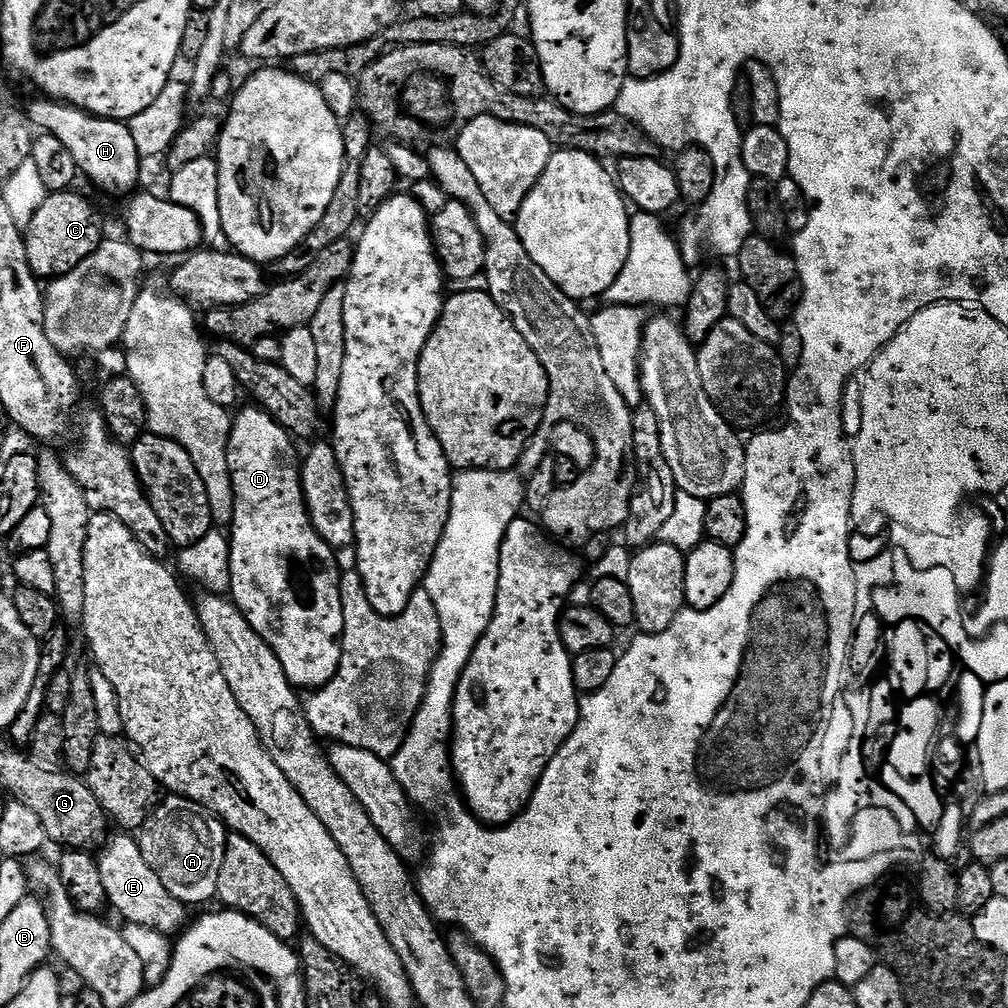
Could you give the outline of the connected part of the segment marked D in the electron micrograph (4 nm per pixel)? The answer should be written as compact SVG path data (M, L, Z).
M241 407L235 413L232 421L232 433L228 439L228 468L232 471L232 485L234 486L234 514L230 525L232 546L230 550L230 582L232 583L230 599L236 605L237 610L246 618L246 622L250 622L254 631L268 643L270 650L274 650L278 662L282 662L282 670L290 683L300 690L303 688L319 690L331 682L340 665L340 637L344 634L344 615L342 614L342 598L340 597L342 568L336 565L337 553L314 530L308 517L308 507L304 501L304 491L300 481L302 460L299 455L296 457L295 446L297 447L297 445L294 443L293 437L289 436L286 429L271 414L265 412L263 407L251 407Z

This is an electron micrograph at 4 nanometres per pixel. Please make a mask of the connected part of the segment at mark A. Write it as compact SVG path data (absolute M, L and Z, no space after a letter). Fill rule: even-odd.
M175 794L161 799L144 823L144 827L139 829L138 843L142 850L142 858L150 866L150 870L154 870L154 874L158 874L162 886L166 886L169 894L178 898L185 906L204 904L208 899L211 901L215 897L218 874L222 870L224 861L226 828L207 808Z

